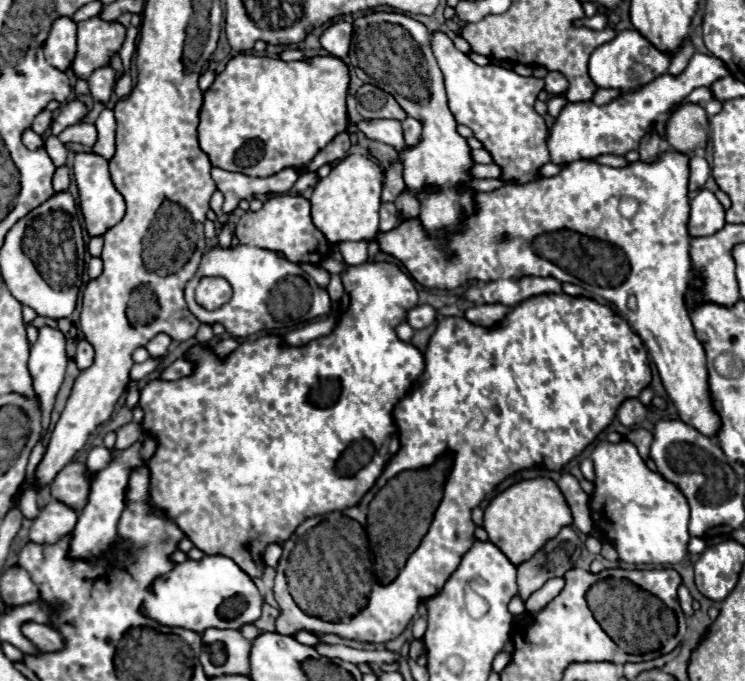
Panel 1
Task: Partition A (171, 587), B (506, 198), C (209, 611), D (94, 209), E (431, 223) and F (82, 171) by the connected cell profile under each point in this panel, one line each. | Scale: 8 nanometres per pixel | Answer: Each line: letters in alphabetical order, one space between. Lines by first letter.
A C
B
D F
E

